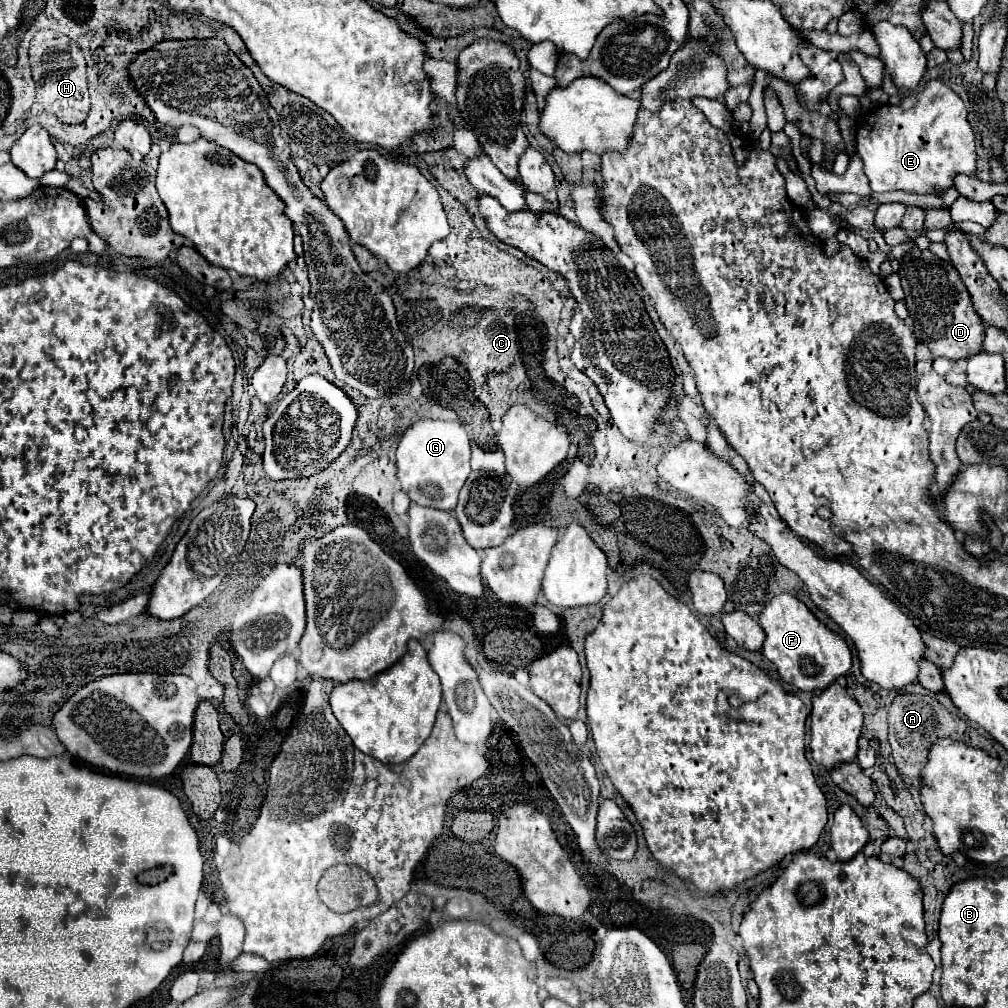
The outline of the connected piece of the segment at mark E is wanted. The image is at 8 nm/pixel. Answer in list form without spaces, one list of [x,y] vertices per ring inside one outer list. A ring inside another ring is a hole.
[[[929,81],[921,93],[907,95],[899,105],[875,107],[867,115],[857,117],[857,153],[863,161],[863,173],[869,177],[873,193],[885,191],[911,191],[919,195],[941,193],[953,187],[957,173],[975,173],[975,135],[967,121],[967,109],[963,101],[941,81]]]

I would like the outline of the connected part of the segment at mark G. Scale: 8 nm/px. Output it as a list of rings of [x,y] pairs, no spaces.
[[[421,419],[405,431],[397,447],[397,477],[411,501],[423,507],[453,511],[459,489],[465,485],[465,479],[471,471],[469,457],[469,437],[459,421]]]

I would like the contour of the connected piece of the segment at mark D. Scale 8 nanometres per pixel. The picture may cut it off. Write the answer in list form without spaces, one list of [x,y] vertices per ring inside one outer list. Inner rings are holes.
[[[913,247],[913,251],[903,255],[899,275],[901,287],[907,295],[905,303],[909,309],[909,317],[913,319],[913,333],[919,343],[929,347],[933,359],[947,357],[951,361],[957,361],[969,359],[983,351],[983,319],[975,313],[971,297],[957,269],[949,261],[935,257],[931,251]]]

